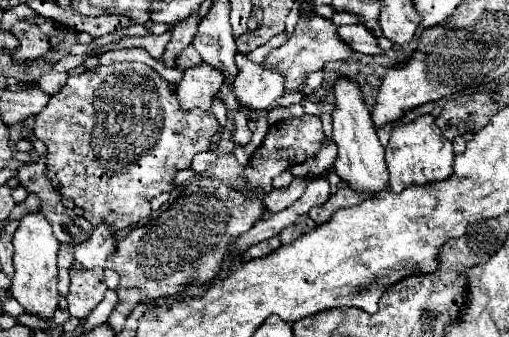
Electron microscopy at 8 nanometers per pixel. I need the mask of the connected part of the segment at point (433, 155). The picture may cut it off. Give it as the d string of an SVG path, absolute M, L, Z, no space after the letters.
M421 115L411 123L405 125L397 125L391 131L391 141L385 149L385 161L387 161L387 169L389 169L389 187L393 193L401 193L405 187L413 185L413 183L431 183L431 181L441 181L447 179L453 171L453 147L451 141L445 139L445 135L441 135L441 131L437 131L437 123L433 123L433 115Z

